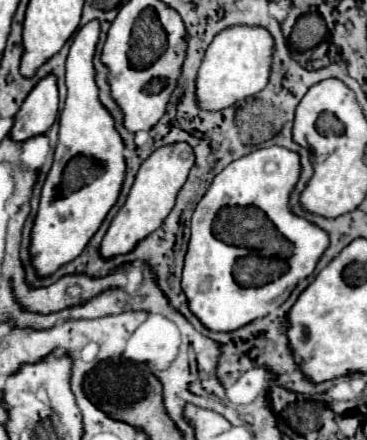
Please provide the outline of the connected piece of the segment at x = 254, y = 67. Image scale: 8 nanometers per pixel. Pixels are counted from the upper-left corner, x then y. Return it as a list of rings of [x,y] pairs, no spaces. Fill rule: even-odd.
[[[235,26],[219,32],[205,50],[201,68],[197,72],[195,80],[197,106],[207,112],[217,112],[235,106],[239,100],[245,100],[261,92],[269,80],[271,56],[273,56],[273,38],[265,28]]]

